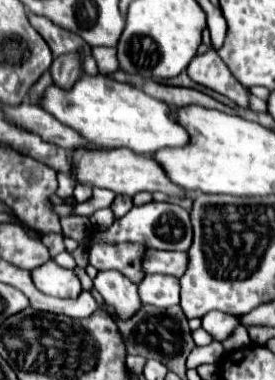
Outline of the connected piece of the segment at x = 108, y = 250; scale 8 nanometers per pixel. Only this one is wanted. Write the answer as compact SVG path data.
M121 242L121 244L89 244L89 264L97 270L117 270L127 276L131 282L139 284L143 274L143 256L147 246L137 242Z

